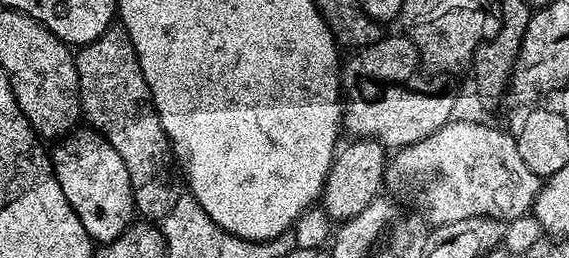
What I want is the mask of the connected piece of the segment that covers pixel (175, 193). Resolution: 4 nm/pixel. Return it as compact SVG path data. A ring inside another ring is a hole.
M111 26L98 39L80 48L75 58L84 122L89 122L86 124L100 133L119 157L123 157L127 177L131 177L136 214L145 221L165 220L167 213L175 209L175 201L179 201L182 192L177 188L179 179L175 174L173 149L169 146L163 121L159 121L159 113L143 77L135 45L131 45L131 37L124 27Z

